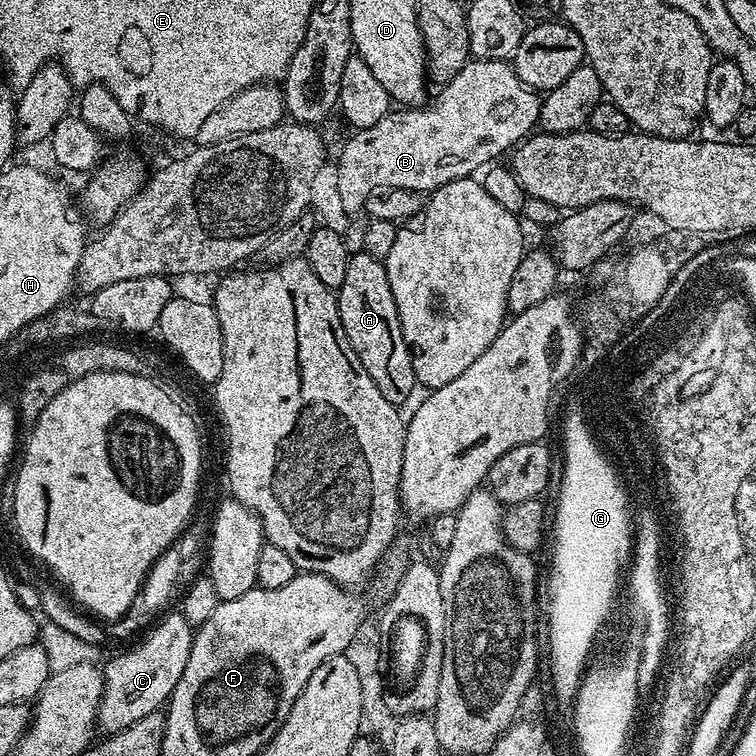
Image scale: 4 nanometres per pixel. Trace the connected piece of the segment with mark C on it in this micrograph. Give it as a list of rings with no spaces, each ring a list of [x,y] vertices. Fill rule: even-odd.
[[[180,610],[162,620],[140,640],[145,639],[137,648],[118,653],[108,665],[103,665],[104,693],[96,715],[101,733],[120,732],[138,722],[138,718],[161,711],[172,699],[174,686],[178,686],[178,678],[182,678],[182,670],[186,670],[186,658],[190,658],[194,628]]]

